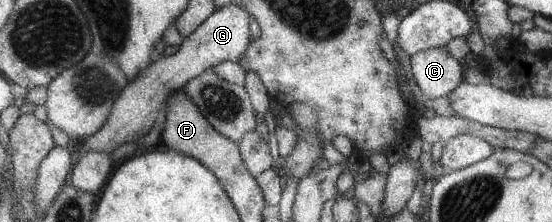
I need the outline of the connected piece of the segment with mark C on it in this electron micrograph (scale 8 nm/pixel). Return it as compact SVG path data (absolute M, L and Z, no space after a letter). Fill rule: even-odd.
M428 47L422 52L413 54L408 59L408 73L414 78L416 86L424 99L445 96L461 83L463 63L450 56L443 48Z

